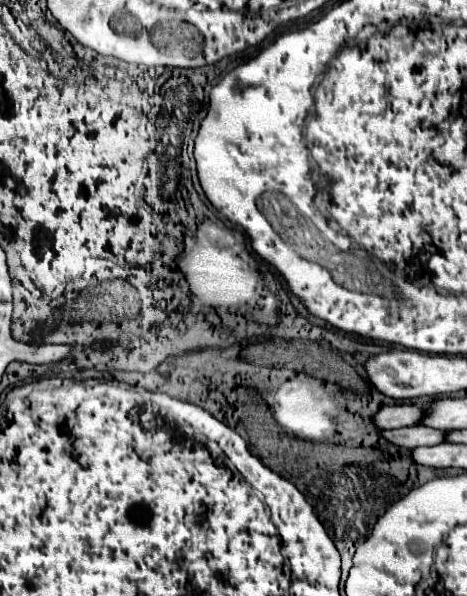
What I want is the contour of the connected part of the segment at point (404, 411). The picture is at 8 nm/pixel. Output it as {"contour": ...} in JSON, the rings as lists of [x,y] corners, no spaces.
{"contour":[[[392,405],[392,407],[382,407],[374,415],[374,425],[380,429],[410,427],[410,425],[418,425],[420,417],[422,417],[422,409],[418,405]]]}

